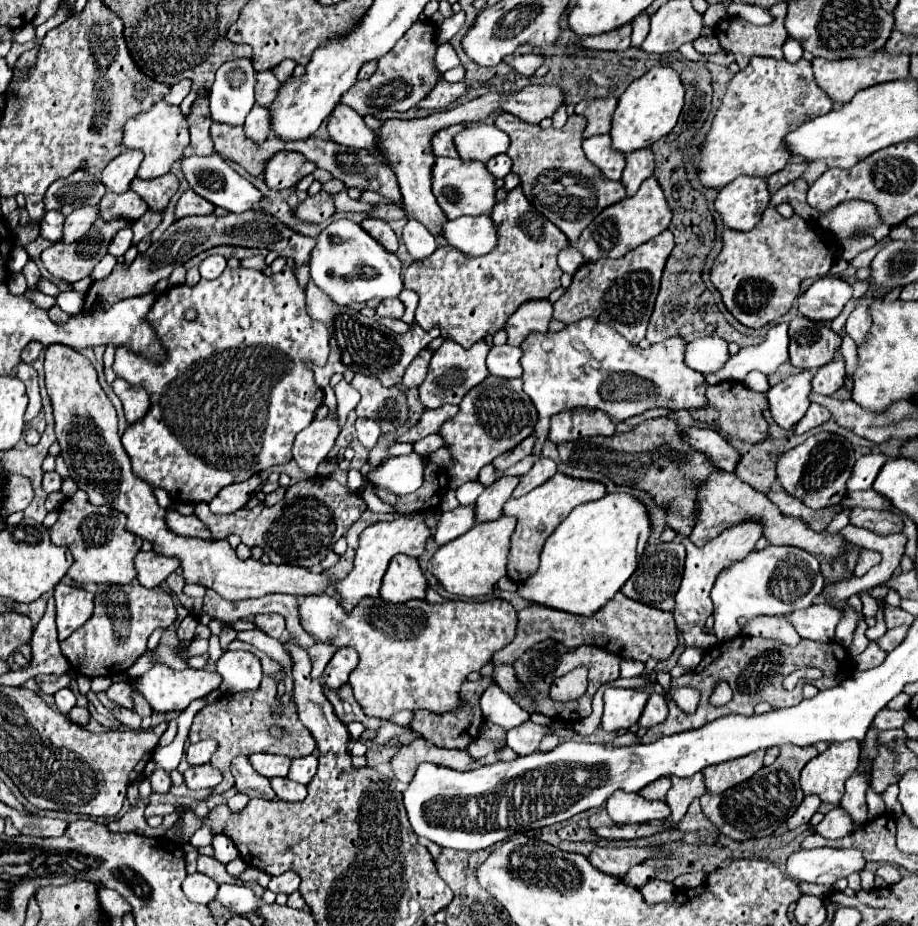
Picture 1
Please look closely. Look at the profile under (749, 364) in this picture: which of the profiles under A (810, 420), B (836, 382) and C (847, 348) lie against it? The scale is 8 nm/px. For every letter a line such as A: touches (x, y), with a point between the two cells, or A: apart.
A: apart
B: apart
C: apart

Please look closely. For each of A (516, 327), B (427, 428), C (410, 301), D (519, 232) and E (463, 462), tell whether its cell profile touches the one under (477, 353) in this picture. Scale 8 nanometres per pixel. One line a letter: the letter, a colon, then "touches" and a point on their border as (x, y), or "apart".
A: apart
B: touches (442, 405)
C: apart
D: touches (460, 344)
E: touches (472, 388)

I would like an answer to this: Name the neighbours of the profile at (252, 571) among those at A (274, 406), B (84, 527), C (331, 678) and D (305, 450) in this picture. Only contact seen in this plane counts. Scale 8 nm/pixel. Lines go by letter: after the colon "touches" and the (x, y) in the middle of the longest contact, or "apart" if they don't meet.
A: touches (131, 465)
B: touches (112, 508)
C: apart
D: apart

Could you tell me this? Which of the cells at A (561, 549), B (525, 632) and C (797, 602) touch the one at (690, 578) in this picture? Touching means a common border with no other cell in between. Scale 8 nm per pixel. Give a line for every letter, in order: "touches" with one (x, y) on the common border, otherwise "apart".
A: apart
B: touches (674, 621)
C: touches (718, 575)

